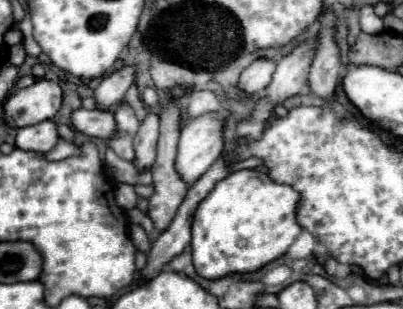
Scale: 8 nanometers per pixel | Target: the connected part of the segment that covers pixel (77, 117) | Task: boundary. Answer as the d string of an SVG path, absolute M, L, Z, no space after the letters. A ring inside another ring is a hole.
M78 109L72 113L72 125L74 125L74 129L82 131L84 135L100 137L106 141L110 141L110 137L114 137L114 133L118 133L114 113L110 113L110 111Z

